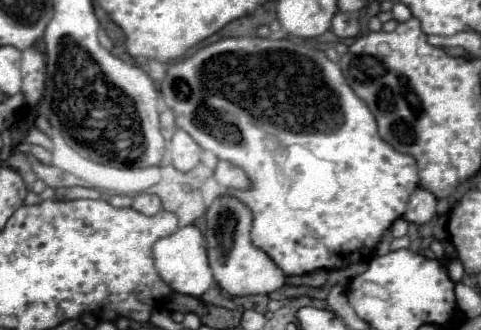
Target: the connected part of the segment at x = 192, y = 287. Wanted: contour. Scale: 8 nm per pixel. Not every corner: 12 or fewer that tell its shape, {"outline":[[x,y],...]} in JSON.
{"outline":[[199,227],[153,245],[163,281],[199,297],[213,285]]}

